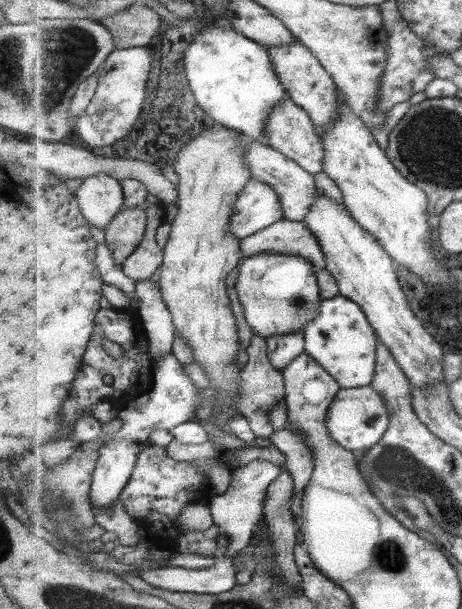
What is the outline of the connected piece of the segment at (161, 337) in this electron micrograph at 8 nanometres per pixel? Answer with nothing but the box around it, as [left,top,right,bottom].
[135,279,177,360]

